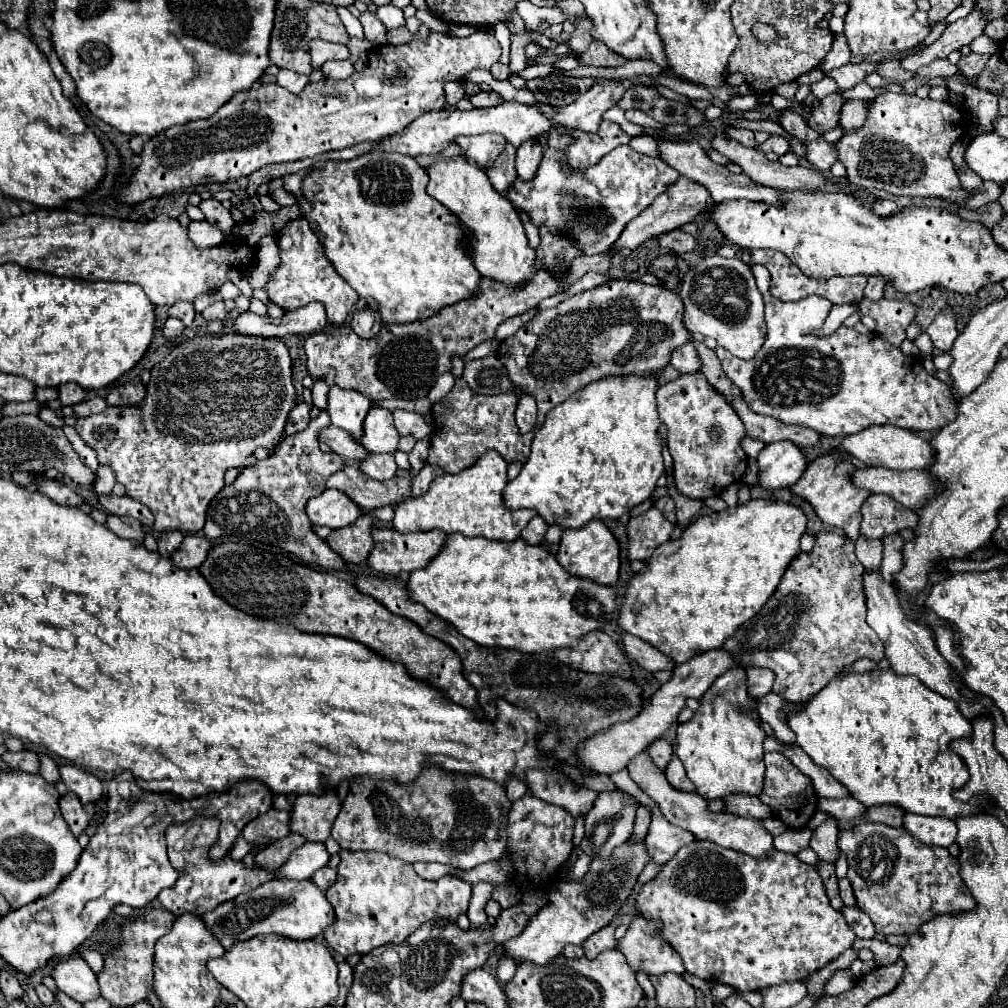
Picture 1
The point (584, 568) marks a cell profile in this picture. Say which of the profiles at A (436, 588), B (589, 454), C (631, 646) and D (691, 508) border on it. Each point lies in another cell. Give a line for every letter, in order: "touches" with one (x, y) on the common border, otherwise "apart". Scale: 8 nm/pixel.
A: touches (580, 577)
B: touches (583, 525)
C: apart
D: apart

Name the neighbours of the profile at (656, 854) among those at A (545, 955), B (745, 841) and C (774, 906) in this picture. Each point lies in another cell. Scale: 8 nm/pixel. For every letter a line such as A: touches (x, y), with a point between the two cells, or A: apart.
A: touches (646, 851)
B: touches (680, 827)
C: touches (676, 851)

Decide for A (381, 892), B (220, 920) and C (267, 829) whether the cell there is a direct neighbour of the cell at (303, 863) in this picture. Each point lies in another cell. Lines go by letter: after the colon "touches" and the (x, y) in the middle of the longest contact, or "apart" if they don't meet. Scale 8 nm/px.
A: touches (316, 870)
B: touches (292, 878)
C: apart

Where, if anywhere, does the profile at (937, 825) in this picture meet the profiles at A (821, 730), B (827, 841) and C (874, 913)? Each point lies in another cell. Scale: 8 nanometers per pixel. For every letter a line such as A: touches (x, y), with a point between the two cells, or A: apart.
A: touches (930, 816)
B: apart
C: touches (923, 841)

